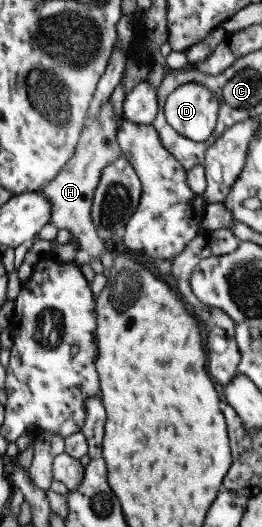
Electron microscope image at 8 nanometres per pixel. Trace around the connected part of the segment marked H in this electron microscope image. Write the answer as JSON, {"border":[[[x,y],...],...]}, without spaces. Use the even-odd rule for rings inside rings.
{"border":[[[103,103],[101,111],[94,120],[86,122],[80,131],[73,156],[47,185],[37,189],[51,203],[51,217],[49,223],[57,229],[67,229],[80,245],[80,249],[87,253],[90,259],[101,261],[105,253],[104,239],[95,233],[90,220],[90,205],[92,195],[97,187],[99,175],[105,166],[122,155],[116,142],[115,113],[111,103]]]}

